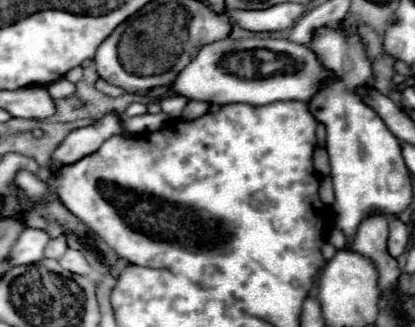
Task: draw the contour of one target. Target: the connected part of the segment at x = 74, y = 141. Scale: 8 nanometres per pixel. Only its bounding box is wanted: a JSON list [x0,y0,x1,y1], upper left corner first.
[51,113,123,169]

